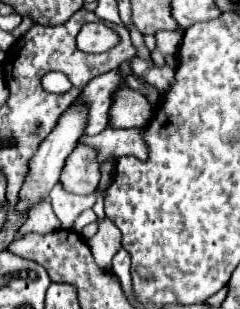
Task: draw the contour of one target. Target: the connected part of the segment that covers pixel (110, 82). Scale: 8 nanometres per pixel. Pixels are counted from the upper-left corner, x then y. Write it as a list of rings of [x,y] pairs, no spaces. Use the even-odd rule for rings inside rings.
[[[120,68],[100,74],[88,82],[88,86],[84,88],[84,96],[82,96],[82,100],[86,100],[90,104],[90,120],[88,120],[88,128],[86,128],[88,136],[100,134],[108,126],[108,116],[110,116],[110,108],[114,104],[114,96],[122,88],[128,88],[128,84],[126,84],[126,78],[122,76]]]

